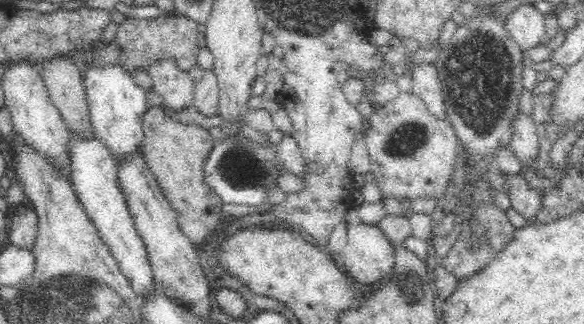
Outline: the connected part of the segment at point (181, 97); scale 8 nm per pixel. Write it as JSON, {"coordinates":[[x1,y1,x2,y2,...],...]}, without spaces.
{"coordinates":[[173,60,155,63,148,71,153,82,153,91,161,98,162,104,175,112,193,106,194,82,187,72,179,70]]}

